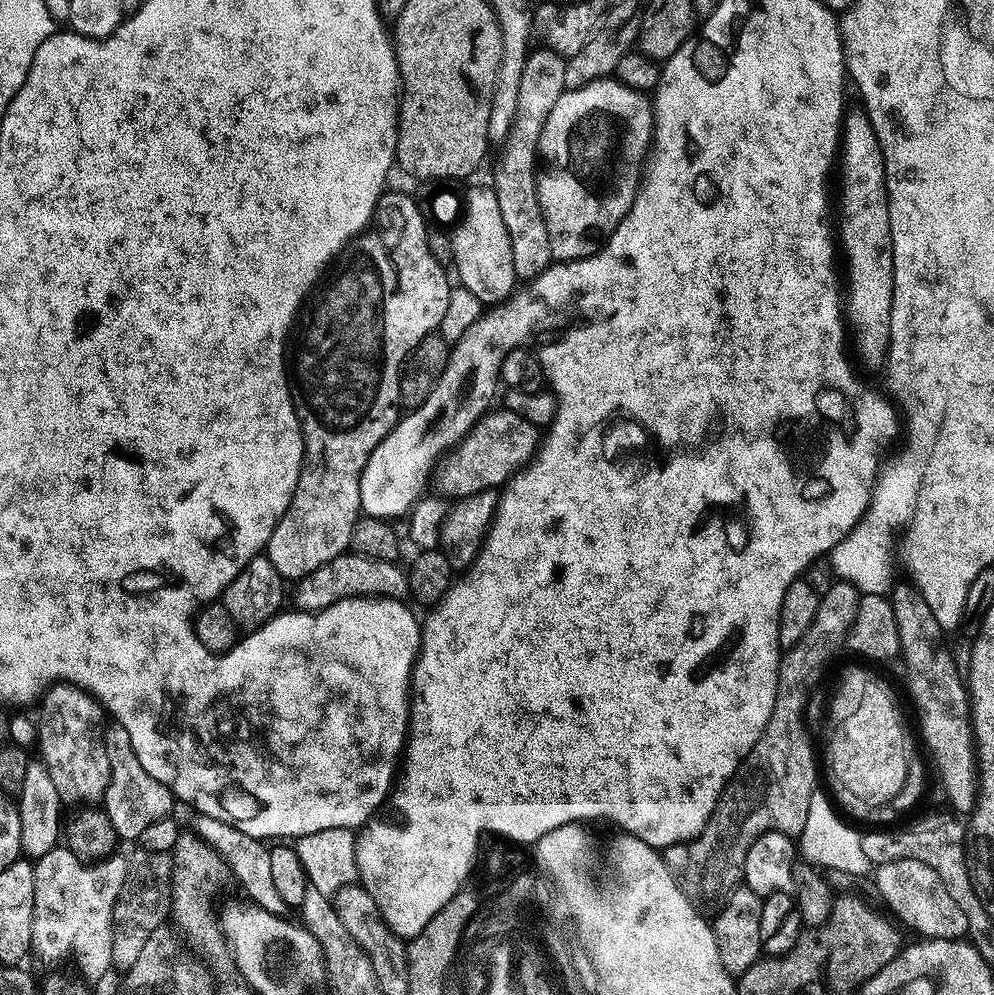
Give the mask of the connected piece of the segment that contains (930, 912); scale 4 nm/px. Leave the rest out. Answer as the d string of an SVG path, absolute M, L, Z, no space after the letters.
M902 858L894 862L886 862L875 869L876 888L880 891L889 908L900 918L899 923L905 929L913 928L921 932L921 937L930 940L958 940L968 935L966 914L962 914L962 906L950 898L950 890L926 866L926 862L918 862L910 858Z

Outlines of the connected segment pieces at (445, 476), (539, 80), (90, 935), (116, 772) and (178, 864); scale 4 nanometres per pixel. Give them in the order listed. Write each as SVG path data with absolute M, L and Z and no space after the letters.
M489 410L464 439L437 463L434 469L434 488L445 498L478 494L482 490L499 489L527 465L538 451L537 425L507 410Z
M541 47L539 51L529 51L526 66L522 66L522 79L518 85L518 110L514 110L514 122L510 122L510 130L502 141L501 148L504 149L500 152L500 165L496 168L494 181L498 206L502 209L502 218L512 242L516 275L524 282L545 272L554 260L550 250L550 234L546 234L546 222L538 202L536 178L542 126L546 126L550 110L554 110L558 98L562 98L566 91L565 57L546 47Z
M57 846L42 854L34 864L34 956L44 964L60 964L72 956L73 962L80 967L81 977L107 977L112 968L112 911L127 873L128 860L120 854L113 854L99 862L85 862L68 846Z
M115 727L110 734L109 756L111 758L111 780L104 792L102 801L104 811L112 820L119 839L137 841L143 830L151 823L173 813L176 799L171 789L156 778L152 778L142 762L138 760L129 734L122 727Z
M181 831L176 847L172 849L172 911L171 919L176 919L175 927L186 934L214 934L218 931L218 916L212 913L216 895L230 880L230 871L224 857L216 852L195 831Z

